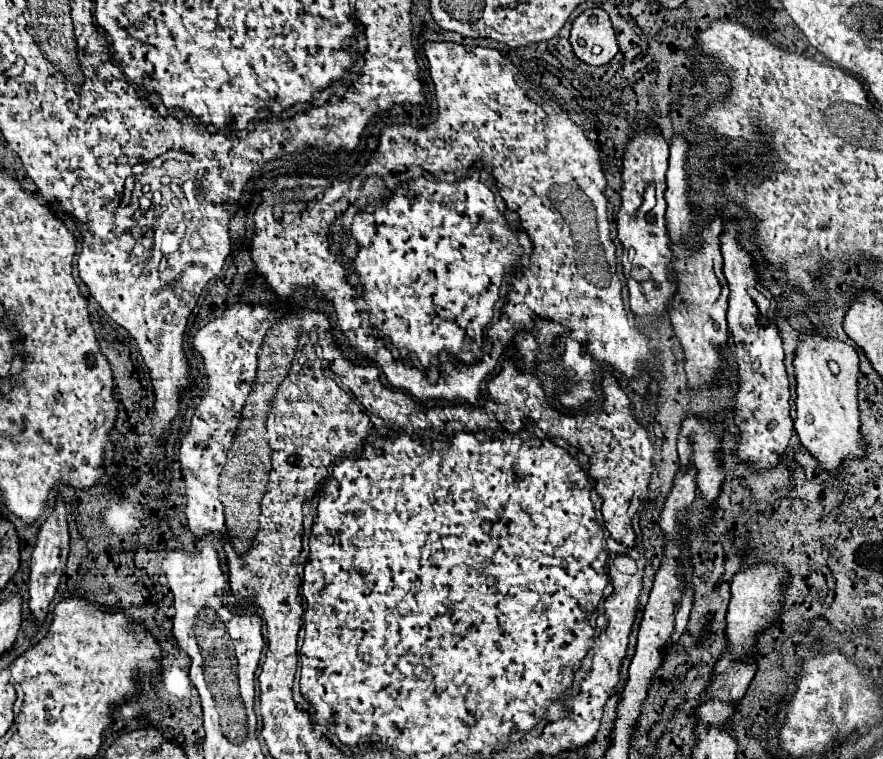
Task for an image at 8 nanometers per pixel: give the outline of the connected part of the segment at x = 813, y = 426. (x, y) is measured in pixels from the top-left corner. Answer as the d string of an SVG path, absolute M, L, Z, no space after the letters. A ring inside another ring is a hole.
M809 329L799 335L799 345L795 351L795 379L797 379L797 419L795 419L795 431L801 439L801 443L817 457L821 467L829 473L837 473L845 457L861 457L863 445L859 435L859 411L857 411L857 373L859 373L859 355L853 345L843 343L839 339L829 337L827 333L819 329ZM835 361L839 365L839 373L831 371L829 363Z

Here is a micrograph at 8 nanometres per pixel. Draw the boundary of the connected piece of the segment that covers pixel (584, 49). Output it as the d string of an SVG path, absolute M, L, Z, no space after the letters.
M601 7L583 11L571 27L571 45L575 55L589 65L609 63L619 51L609 15Z

